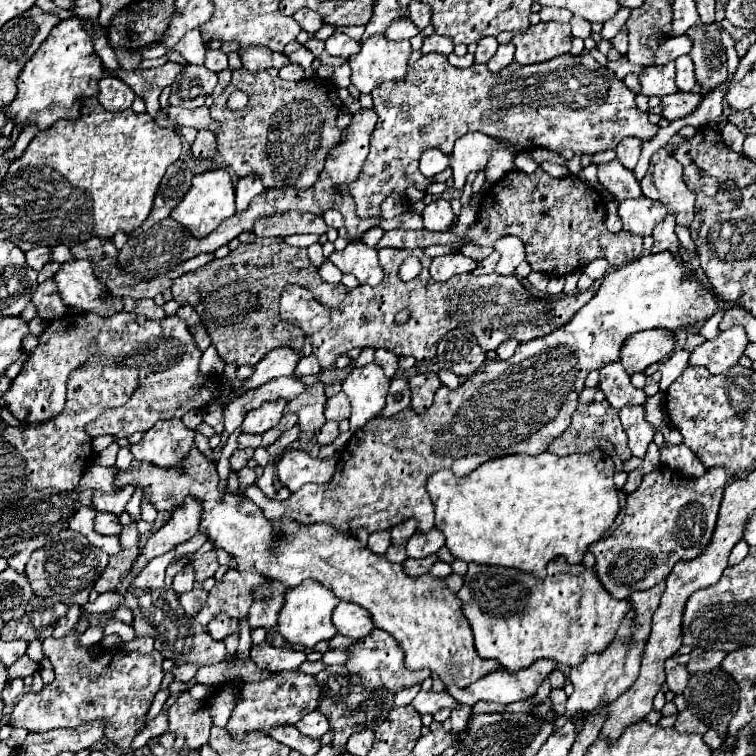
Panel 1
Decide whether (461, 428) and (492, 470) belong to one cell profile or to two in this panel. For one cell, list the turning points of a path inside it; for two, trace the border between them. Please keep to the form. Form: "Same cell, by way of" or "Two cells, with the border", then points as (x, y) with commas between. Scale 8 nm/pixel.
Two cells, with the border (463, 477), (465, 475), (469, 476), (471, 471), (474, 471), (479, 465), (490, 461), (492, 458), (496, 459), (497, 457), (515, 454)

